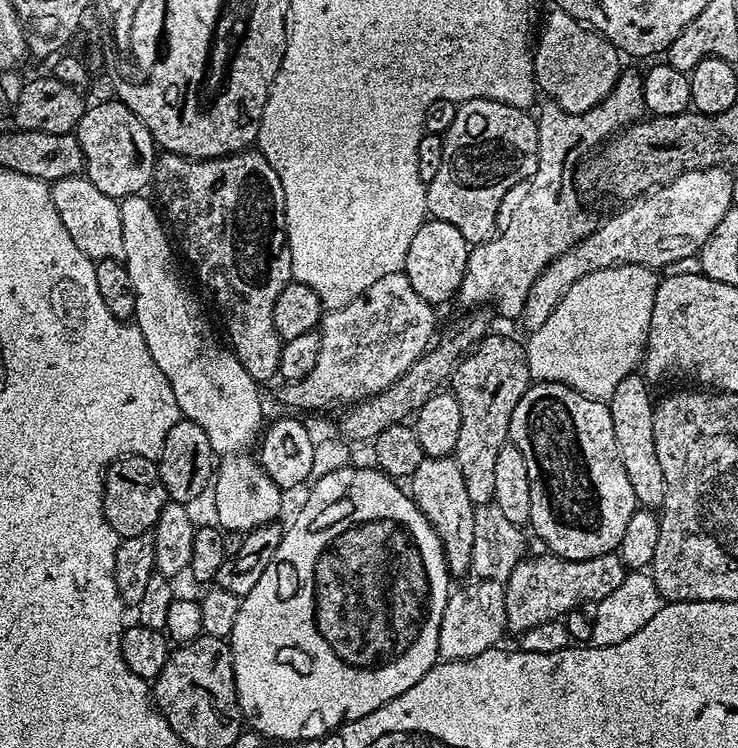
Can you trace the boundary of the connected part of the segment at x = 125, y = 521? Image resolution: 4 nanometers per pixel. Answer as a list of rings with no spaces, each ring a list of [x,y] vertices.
[[[121,456],[106,469],[104,513],[121,538],[151,533],[165,506],[170,503],[160,469],[149,457]]]

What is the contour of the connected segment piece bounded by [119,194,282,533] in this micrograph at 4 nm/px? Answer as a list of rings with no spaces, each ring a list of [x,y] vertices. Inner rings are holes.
[[[144,194],[125,196],[119,201],[124,242],[122,259],[136,292],[134,323],[142,330],[154,362],[158,362],[158,368],[166,374],[181,417],[198,422],[198,426],[206,430],[210,446],[217,454],[223,454],[219,457],[218,471],[214,476],[215,523],[224,532],[252,532],[277,519],[282,496],[282,490],[272,481],[270,474],[266,474],[259,459],[244,453],[252,443],[257,443],[262,432],[260,423],[264,420],[264,404],[260,401],[261,385],[248,373],[246,366],[242,366],[231,347],[225,346],[222,340],[220,345],[204,313],[203,302],[184,281],[176,265],[178,252],[173,237],[157,205],[146,197]]]

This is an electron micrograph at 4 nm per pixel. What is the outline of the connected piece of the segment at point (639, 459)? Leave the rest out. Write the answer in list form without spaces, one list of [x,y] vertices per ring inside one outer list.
[[[640,374],[622,378],[622,382],[618,382],[614,394],[607,401],[607,406],[610,416],[614,418],[614,438],[618,442],[618,454],[622,458],[622,466],[626,466],[626,478],[630,478],[637,505],[649,510],[659,510],[663,508],[666,498],[666,477],[662,474],[658,449],[654,446],[654,396],[648,393],[647,382],[649,383]]]

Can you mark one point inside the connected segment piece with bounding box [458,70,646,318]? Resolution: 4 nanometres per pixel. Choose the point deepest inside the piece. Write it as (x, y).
(540, 219)

